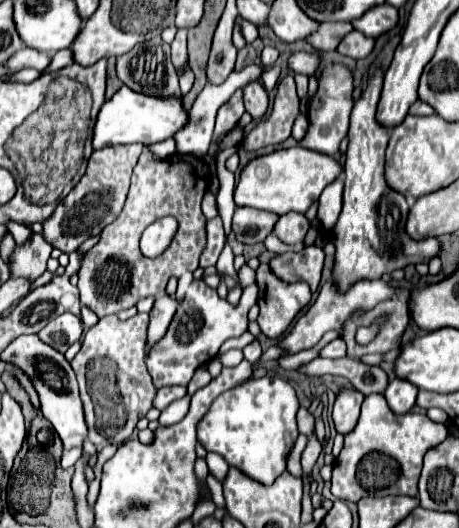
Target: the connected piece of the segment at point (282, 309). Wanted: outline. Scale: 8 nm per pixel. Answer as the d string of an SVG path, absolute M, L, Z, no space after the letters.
M260 264L260 268L256 270L256 282L260 288L260 314L256 322L262 334L276 340L288 330L296 314L304 306L308 306L312 298L310 286L306 286L304 282L282 282L266 264Z

